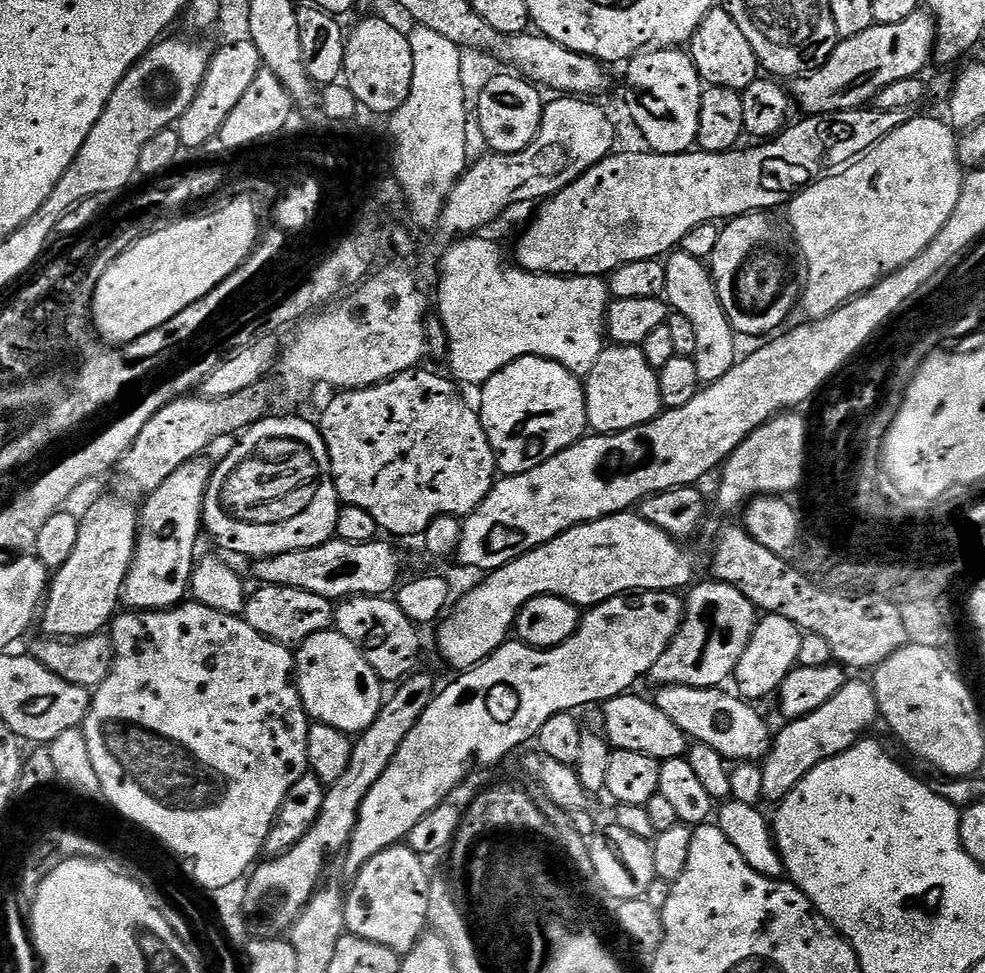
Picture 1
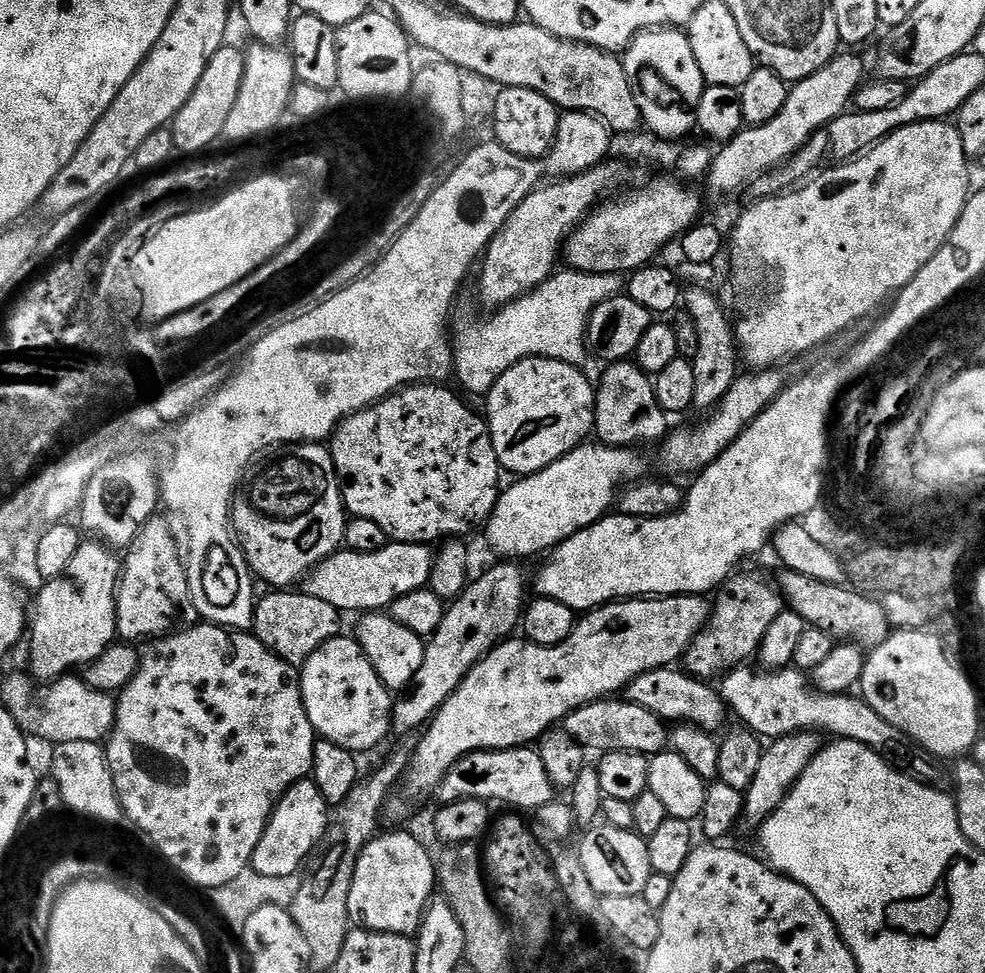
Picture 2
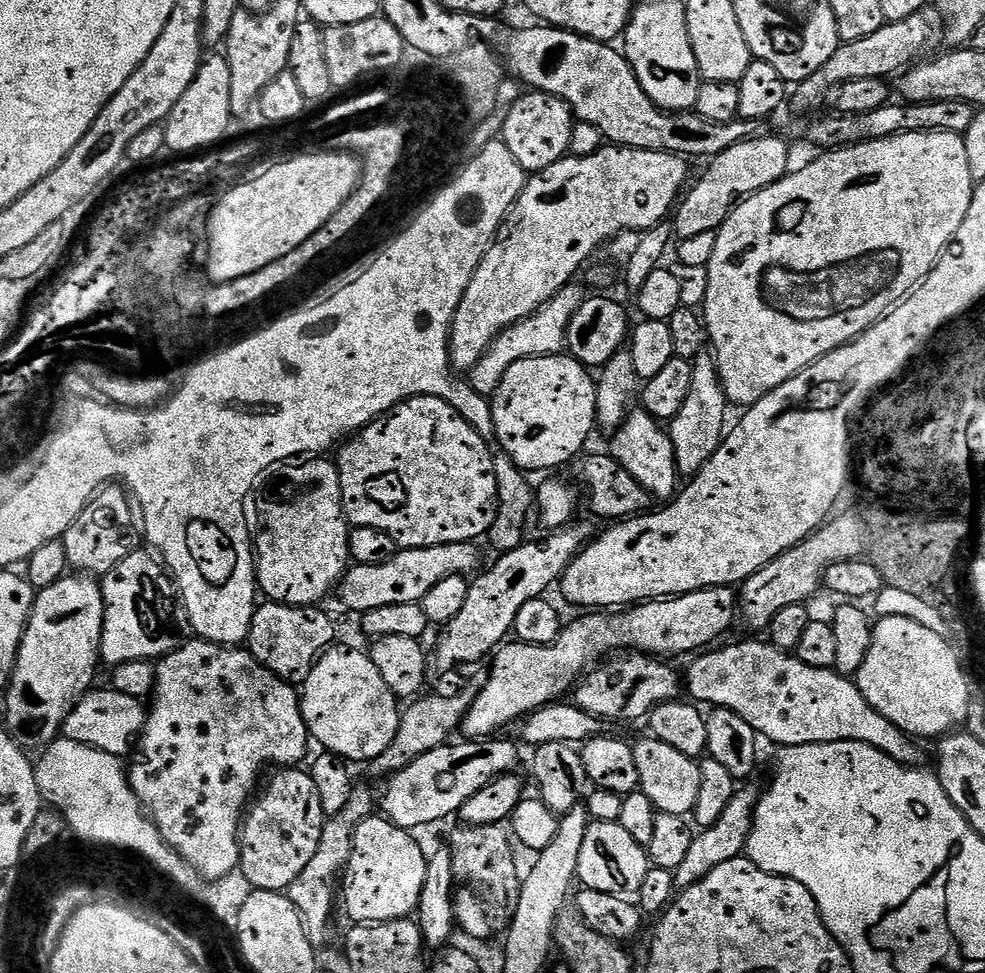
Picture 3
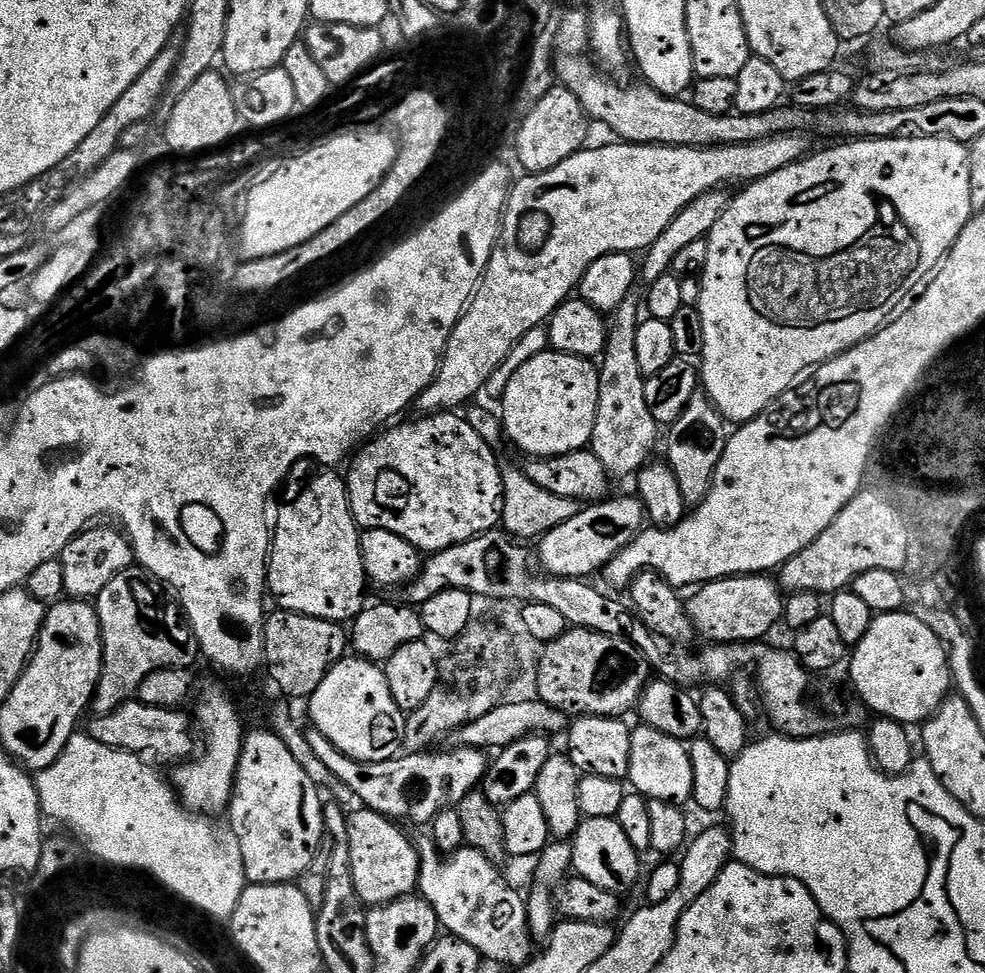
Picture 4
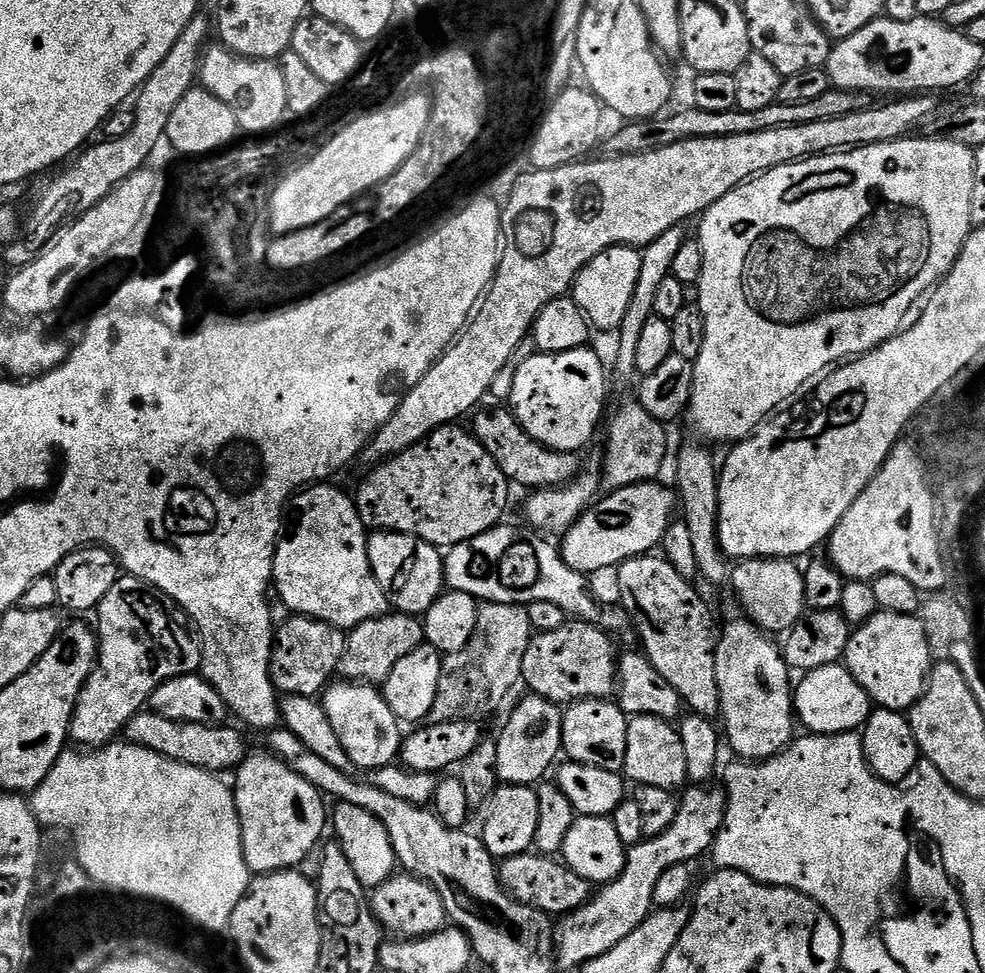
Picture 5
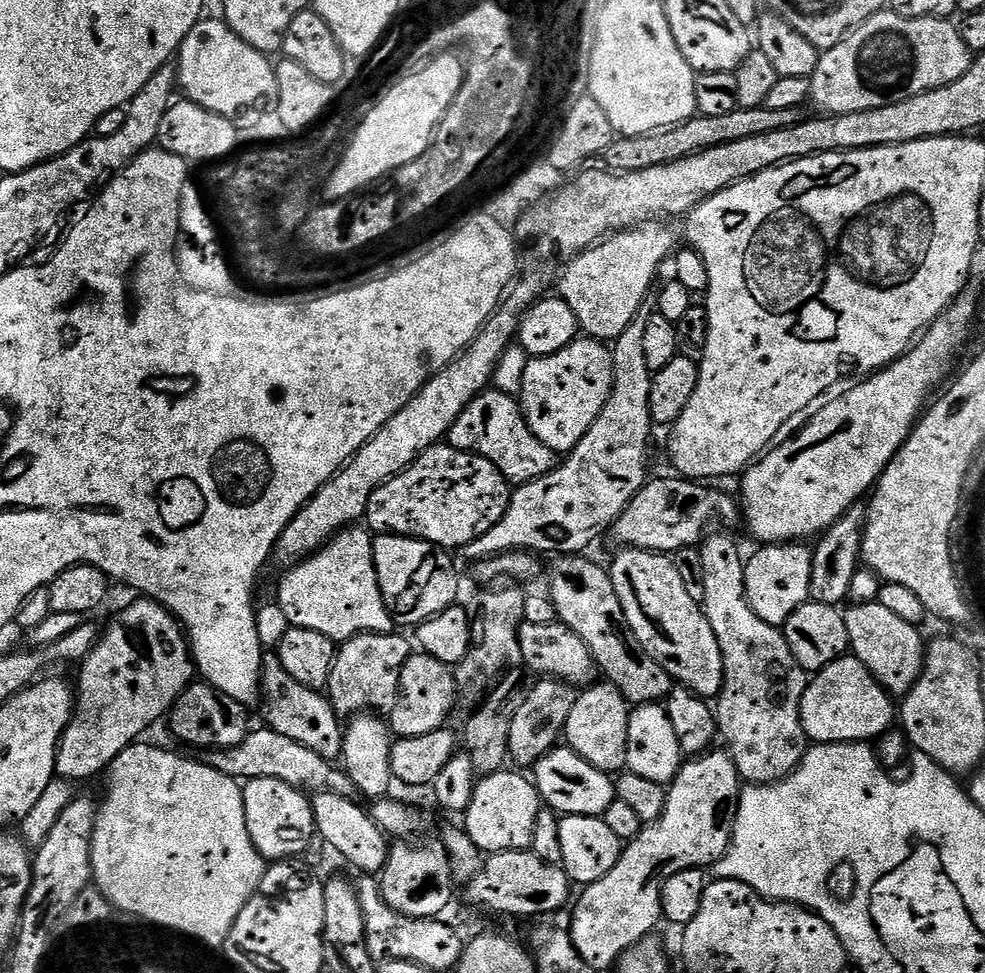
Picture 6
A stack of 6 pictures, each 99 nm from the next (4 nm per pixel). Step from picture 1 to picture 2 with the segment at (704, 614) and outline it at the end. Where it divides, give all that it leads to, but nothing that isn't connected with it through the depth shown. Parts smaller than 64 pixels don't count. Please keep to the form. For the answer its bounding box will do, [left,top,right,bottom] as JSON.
[682,575,786,682]

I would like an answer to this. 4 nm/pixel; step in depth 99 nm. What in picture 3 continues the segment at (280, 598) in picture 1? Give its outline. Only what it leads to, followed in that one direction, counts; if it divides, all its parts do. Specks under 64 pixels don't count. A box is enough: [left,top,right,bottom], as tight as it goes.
[246,602,336,686]

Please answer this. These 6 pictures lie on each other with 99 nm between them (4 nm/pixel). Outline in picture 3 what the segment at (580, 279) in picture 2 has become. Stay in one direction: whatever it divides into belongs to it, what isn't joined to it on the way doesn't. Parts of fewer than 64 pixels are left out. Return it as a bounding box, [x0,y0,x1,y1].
[470,282,586,398]

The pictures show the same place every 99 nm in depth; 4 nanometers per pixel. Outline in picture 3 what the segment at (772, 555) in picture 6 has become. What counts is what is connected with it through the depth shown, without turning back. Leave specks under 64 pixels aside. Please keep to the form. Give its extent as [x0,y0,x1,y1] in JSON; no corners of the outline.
[462,587,738,738]

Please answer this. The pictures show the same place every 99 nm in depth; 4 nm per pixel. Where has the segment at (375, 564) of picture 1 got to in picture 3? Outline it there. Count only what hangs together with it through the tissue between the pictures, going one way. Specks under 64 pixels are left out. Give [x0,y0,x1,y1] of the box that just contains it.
[338,542,481,614]

